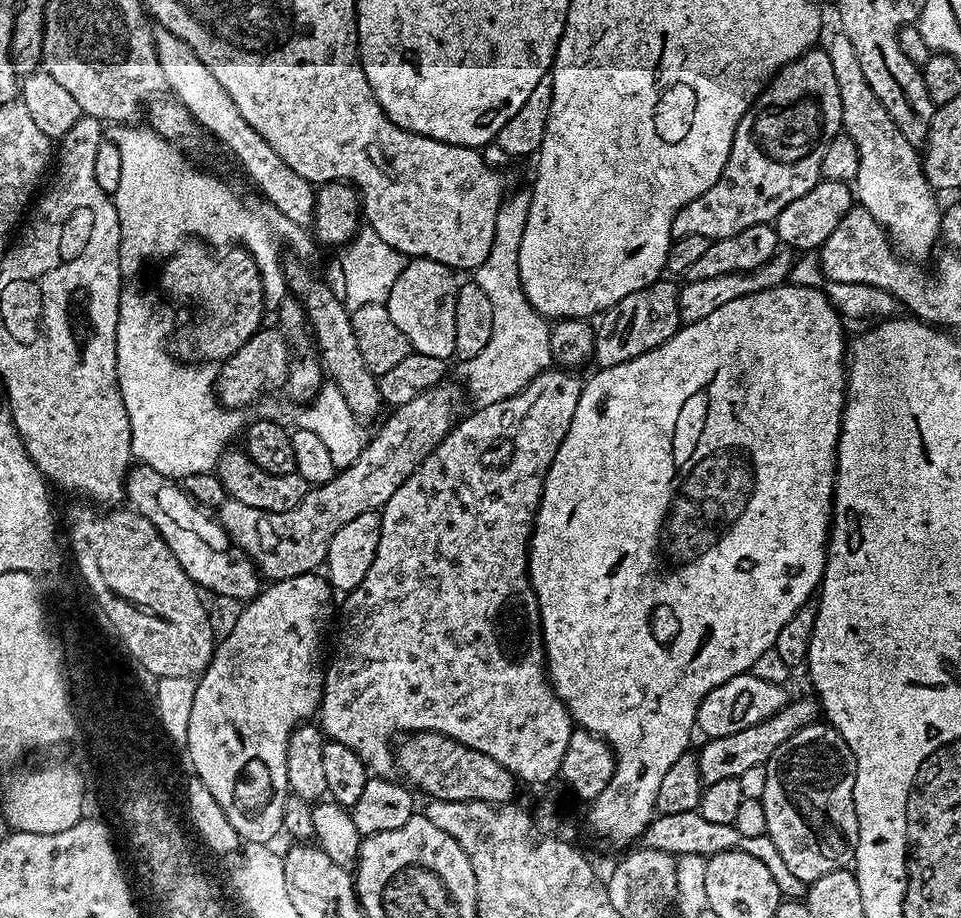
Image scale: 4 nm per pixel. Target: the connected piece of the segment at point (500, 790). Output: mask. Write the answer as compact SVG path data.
M418 732L407 737L404 745L397 747L394 760L400 768L421 788L429 792L428 796L435 800L457 800L458 802L483 802L508 806L516 796L518 781L516 775L506 766L494 762L486 754L468 748L441 732Z

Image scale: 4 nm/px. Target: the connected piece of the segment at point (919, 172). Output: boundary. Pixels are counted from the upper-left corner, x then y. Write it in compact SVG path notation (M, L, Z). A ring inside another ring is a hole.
M837 34L832 40L832 45L827 45L826 51L830 58L830 62L834 66L834 78L838 78L838 86L840 87L840 93L842 94L842 114L844 115L843 131L850 139L852 139L854 146L858 146L858 174L854 181L855 199L858 201L859 207L865 208L866 211L880 223L880 227L887 232L888 239L891 240L893 249L895 249L903 259L909 262L921 262L920 260L926 259L927 256L931 254L932 247L934 247L935 244L938 244L938 241L940 240L940 218L942 213L942 204L939 204L939 202L936 201L937 193L924 176L924 165L922 163L921 153L918 151L917 145L909 142L902 134L902 130L898 130L898 126L892 121L888 111L880 105L880 99L878 99L870 90L870 86L866 82L866 74L862 74L862 66L858 66L858 54L854 54L854 46L850 46L848 37L843 34Z

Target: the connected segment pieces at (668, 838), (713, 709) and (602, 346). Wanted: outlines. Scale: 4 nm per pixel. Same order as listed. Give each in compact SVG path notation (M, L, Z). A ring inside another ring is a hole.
M700 811L683 812L682 814L657 815L648 826L648 831L642 837L643 843L654 850L668 852L677 858L681 856L702 856L711 858L723 852L745 852L752 858L758 858L778 882L781 893L788 898L800 898L805 895L805 881L794 878L790 874L790 866L782 862L782 854L778 854L778 846L768 836L746 838L746 834L738 834L735 824L710 822L702 818Z
M745 674L735 676L722 686L716 686L702 698L696 711L696 728L705 732L708 740L726 738L730 734L738 734L738 730L750 730L750 726L758 726L768 718L778 714L790 703L789 689L782 684L762 682L762 678Z
M661 278L642 290L634 290L622 298L614 307L599 317L600 324L596 329L595 363L600 368L613 368L627 360L638 358L658 346L662 346L669 338L679 332L682 325L678 310L679 287L671 279Z

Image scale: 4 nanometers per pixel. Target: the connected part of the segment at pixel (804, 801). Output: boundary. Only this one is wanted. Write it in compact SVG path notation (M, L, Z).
M817 722L798 730L794 738L786 738L786 742L774 750L764 769L764 805L770 808L770 802L778 802L776 798L782 796L794 798L792 806L802 816L804 836L814 836L818 842L824 842L828 836L844 836L844 830L858 834L858 814L854 806L856 755L837 728L827 722Z

